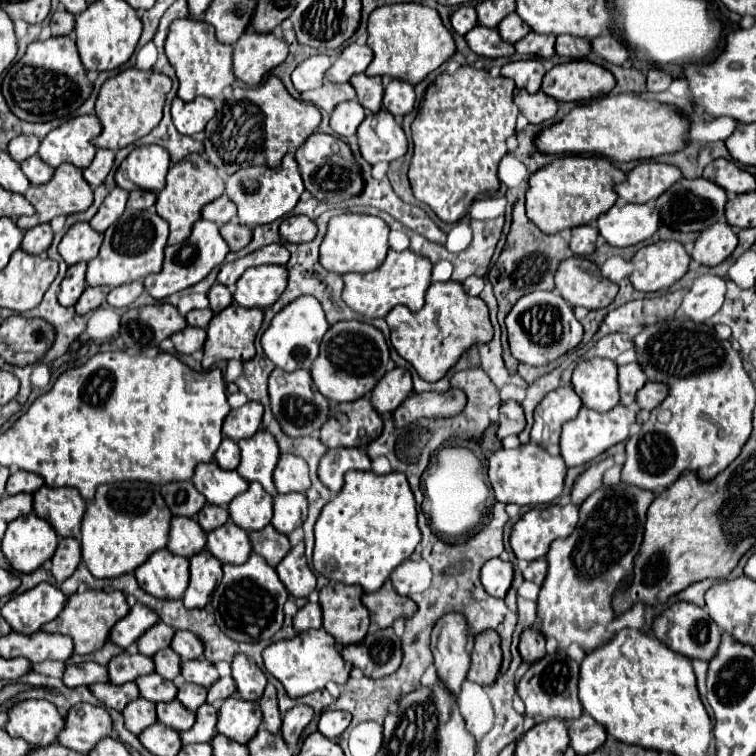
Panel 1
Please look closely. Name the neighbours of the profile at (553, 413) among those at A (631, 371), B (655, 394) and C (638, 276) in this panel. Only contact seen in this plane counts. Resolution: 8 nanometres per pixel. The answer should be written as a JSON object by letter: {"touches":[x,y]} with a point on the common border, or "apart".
{"A":"apart","B":"apart","C":"apart"}

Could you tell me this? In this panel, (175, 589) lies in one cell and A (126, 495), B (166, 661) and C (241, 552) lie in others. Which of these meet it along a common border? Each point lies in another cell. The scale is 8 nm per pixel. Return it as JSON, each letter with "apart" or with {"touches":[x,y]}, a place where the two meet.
{"A":{"touches":[147,558]},"B":"apart","C":"apart"}

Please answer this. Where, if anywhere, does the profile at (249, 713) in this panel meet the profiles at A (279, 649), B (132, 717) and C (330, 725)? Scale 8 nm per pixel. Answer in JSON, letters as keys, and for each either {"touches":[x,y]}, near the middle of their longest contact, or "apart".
{"A":"apart","B":"apart","C":"apart"}

